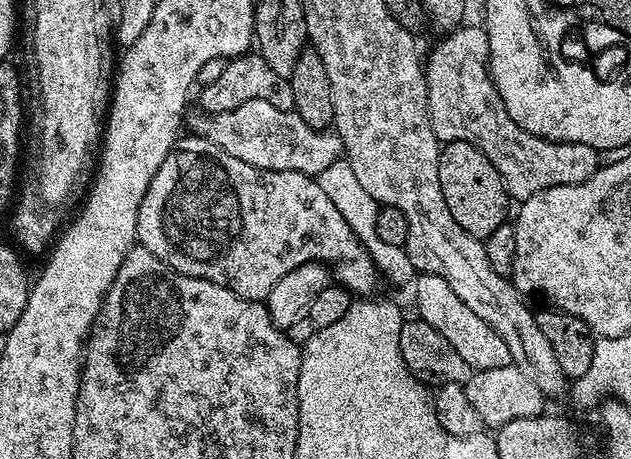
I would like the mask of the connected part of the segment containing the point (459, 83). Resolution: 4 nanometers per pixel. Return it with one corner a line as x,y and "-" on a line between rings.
460,26
442,37
443,41
425,60
429,122
443,144
469,142
493,162
501,174
512,201
522,202
546,188
585,182
601,166
601,152
584,144
566,144
529,134
505,110
501,94
491,80
489,42
486,27

